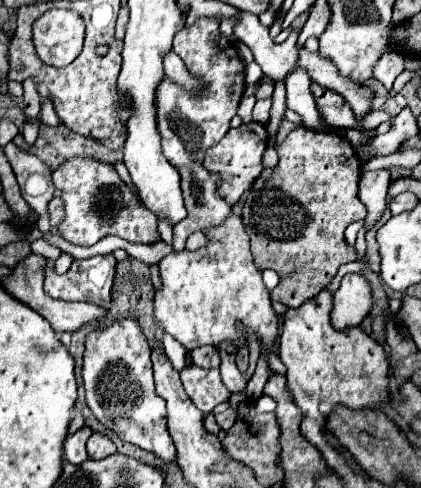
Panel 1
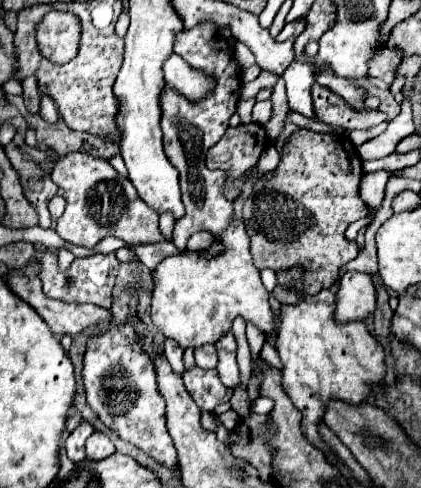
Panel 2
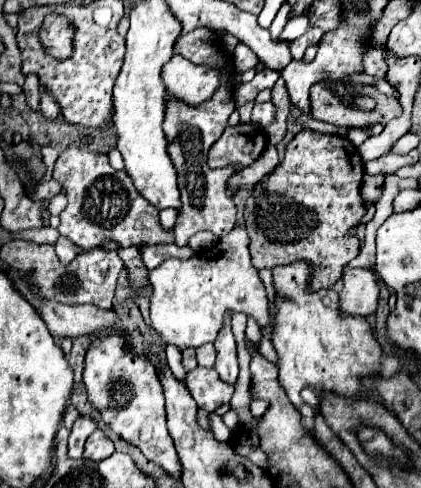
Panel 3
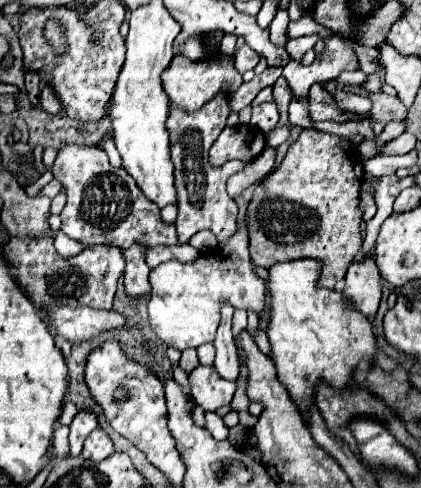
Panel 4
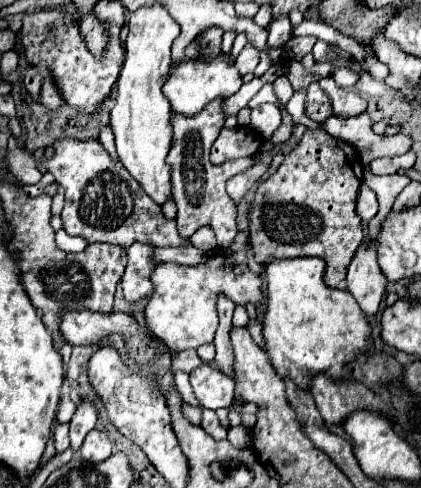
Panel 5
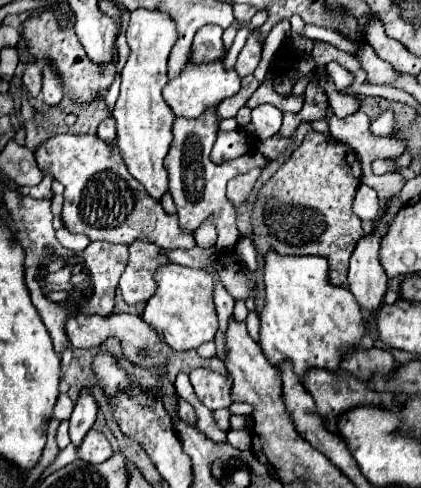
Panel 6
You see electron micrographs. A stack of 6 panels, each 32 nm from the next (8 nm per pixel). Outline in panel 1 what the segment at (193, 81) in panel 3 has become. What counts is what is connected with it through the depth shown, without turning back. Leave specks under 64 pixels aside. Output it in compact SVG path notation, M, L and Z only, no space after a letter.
M172 50L168 54L164 54L164 74L172 82L184 84L188 90L200 88L200 80L190 76L190 72L184 68L184 62L180 60L180 56L176 56L176 52L172 52Z

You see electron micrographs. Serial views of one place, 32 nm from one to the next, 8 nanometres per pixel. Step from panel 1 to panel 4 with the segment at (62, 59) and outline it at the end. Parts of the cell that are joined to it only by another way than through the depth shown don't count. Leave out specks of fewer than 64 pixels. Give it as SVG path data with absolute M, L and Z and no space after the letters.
M48 20L44 26L44 38L54 48L56 54L66 52L66 30L58 20Z

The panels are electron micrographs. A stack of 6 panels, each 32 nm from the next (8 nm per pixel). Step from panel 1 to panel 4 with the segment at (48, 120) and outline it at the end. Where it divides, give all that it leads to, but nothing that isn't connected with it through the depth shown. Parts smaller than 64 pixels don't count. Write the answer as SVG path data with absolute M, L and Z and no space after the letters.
M46 86L42 88L42 94L40 94L40 106L48 114L58 114L60 112L60 102L56 100L56 96L52 96L52 90L48 90Z

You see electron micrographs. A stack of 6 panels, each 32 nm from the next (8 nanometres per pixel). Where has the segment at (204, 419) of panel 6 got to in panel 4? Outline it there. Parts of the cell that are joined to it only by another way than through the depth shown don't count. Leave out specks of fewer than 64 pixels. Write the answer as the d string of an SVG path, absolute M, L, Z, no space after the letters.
M208 412L206 414L206 428L208 428L208 432L218 441L228 438L229 428L222 422L222 418L216 412Z

